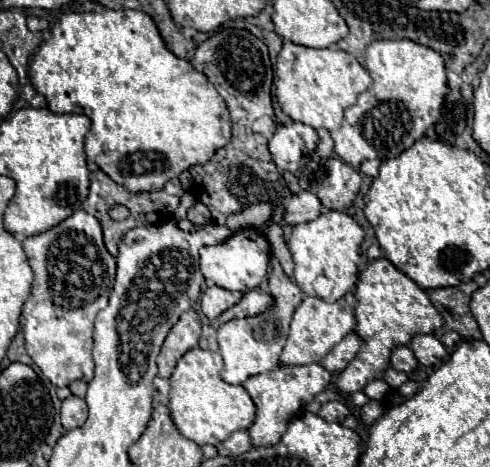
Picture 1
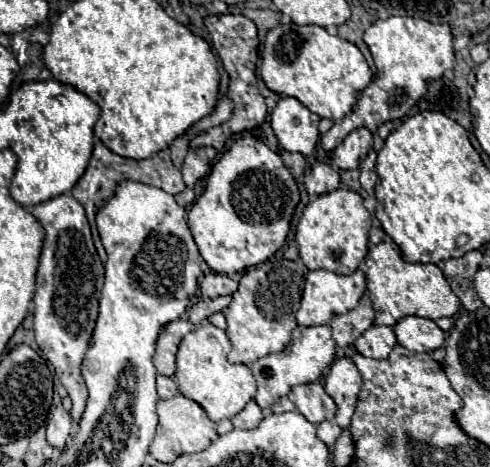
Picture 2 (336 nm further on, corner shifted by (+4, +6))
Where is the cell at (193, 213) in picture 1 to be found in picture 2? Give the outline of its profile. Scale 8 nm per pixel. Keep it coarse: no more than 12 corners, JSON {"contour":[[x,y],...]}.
{"contour":[[212,146],[190,148],[182,176],[192,188],[216,158]]}

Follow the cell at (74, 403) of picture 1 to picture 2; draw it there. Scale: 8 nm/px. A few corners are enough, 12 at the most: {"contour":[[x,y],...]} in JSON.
{"contour":[[56,406],[48,420],[46,440],[62,450],[72,432],[72,418]]}

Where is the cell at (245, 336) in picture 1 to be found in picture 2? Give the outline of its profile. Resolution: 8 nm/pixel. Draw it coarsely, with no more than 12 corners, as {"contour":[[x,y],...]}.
{"contour":[[300,264],[248,268],[224,310],[232,364],[282,352]]}

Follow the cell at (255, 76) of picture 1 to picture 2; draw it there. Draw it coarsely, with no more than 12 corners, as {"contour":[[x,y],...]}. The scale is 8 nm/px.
{"contour":[[242,14],[204,24],[230,76],[230,120],[190,146],[222,150],[232,134],[266,120],[254,68],[258,32]]}

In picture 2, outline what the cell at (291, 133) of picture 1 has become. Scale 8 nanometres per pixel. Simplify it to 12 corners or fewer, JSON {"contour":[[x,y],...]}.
{"contour":[[282,96],[270,126],[282,148],[310,156],[320,116]]}

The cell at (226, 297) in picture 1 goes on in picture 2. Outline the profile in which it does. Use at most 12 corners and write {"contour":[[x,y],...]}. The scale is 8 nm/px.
{"contour":[[210,272],[200,282],[204,298],[228,296],[238,282],[224,274]]}

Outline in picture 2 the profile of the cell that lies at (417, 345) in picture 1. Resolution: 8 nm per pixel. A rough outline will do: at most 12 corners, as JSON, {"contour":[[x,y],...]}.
{"contour":[[400,318],[398,344],[410,352],[434,352],[444,344],[436,322]]}

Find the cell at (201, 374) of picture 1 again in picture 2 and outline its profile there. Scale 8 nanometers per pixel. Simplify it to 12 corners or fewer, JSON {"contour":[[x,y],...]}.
{"contour":[[204,322],[182,338],[174,380],[214,422],[256,394],[226,360],[226,332]]}

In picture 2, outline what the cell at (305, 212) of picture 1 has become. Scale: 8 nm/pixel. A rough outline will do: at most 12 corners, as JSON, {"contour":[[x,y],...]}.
{"contour":[[316,164],[304,174],[310,196],[340,186],[338,170]]}

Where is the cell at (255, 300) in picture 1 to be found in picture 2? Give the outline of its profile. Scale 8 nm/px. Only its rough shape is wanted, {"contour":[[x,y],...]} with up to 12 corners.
{"contour":[[230,296],[200,300],[190,310],[190,322],[198,326],[210,314],[222,312]]}

